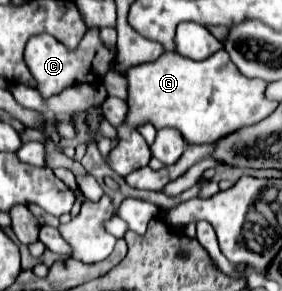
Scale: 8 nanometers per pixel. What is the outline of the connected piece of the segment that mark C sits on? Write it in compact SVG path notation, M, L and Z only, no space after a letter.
M89 28L85 38L79 42L79 46L75 50L65 48L63 44L59 44L59 40L55 40L49 34L33 36L25 46L25 62L31 70L31 74L37 82L37 90L43 98L61 94L63 90L73 88L77 84L94 84L97 80L103 82L103 78L109 74L115 58L117 58L117 46L107 46L99 38L99 28Z

